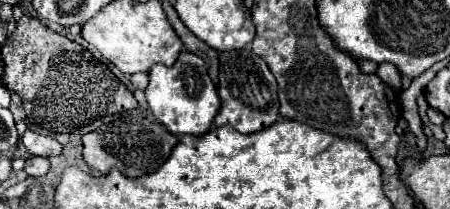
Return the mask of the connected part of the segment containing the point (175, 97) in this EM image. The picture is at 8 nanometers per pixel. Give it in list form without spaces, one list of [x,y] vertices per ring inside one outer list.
[[[183,51],[173,67],[155,65],[149,71],[149,87],[145,89],[149,109],[155,119],[173,135],[203,137],[221,109],[221,99],[207,75],[207,65],[201,57]]]

